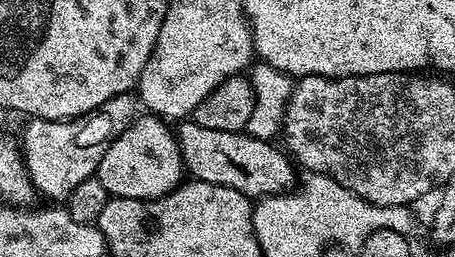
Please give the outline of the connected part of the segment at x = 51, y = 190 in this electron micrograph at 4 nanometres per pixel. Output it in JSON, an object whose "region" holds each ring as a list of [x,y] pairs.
{"region":[[[133,93],[112,96],[112,100],[104,100],[100,108],[82,114],[78,118],[65,118],[62,122],[29,119],[20,133],[22,158],[30,173],[35,191],[46,198],[64,200],[83,180],[95,177],[100,160],[104,160],[104,152],[139,117],[140,103]]]}

